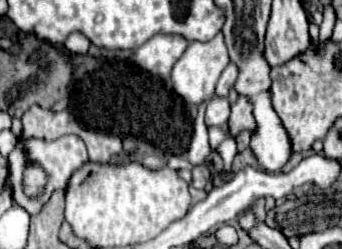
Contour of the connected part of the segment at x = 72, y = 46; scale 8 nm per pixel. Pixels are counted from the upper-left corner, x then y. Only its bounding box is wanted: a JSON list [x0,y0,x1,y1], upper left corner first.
[65,32,89,54]

